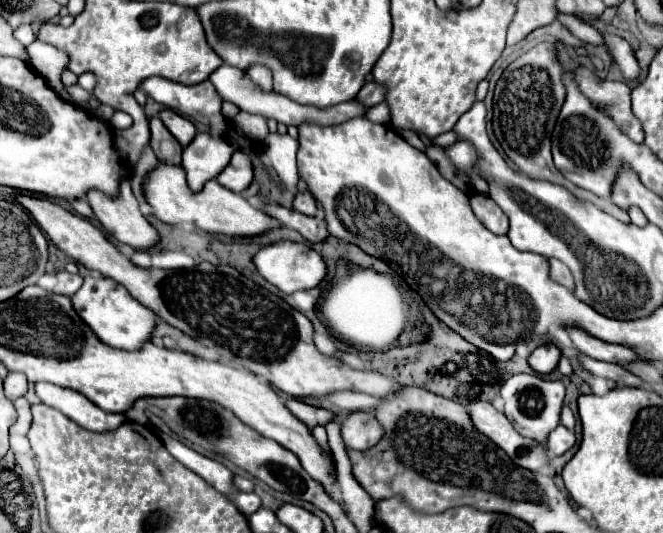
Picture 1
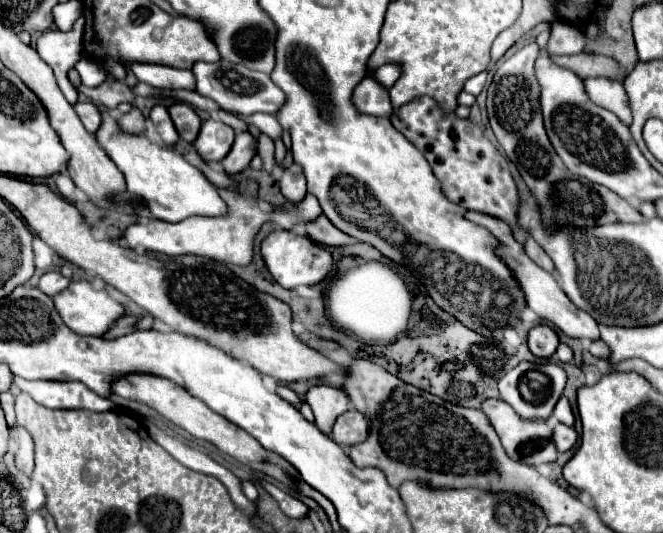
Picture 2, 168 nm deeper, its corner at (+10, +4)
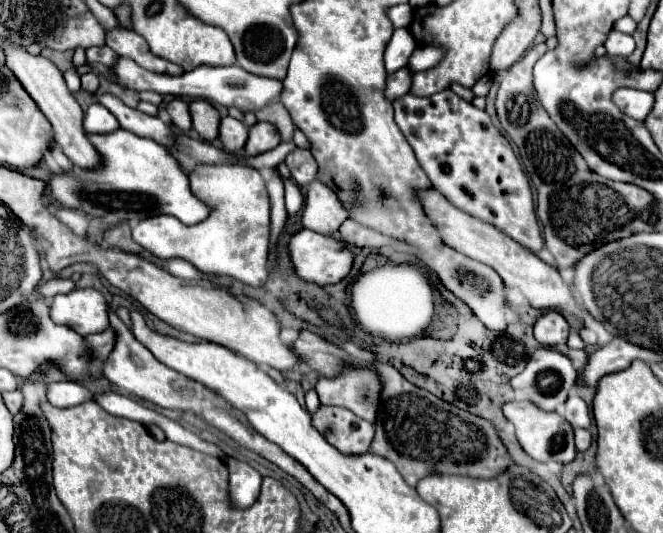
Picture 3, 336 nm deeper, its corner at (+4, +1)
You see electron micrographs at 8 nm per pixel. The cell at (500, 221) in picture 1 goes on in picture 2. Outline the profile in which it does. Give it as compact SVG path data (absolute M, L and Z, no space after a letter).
M467 212L465 218L469 218L471 222L479 224L479 226L485 226L497 240L503 242L503 246L497 250L497 254L505 260L505 264L513 270L515 274L515 280L521 284L523 292L525 292L525 300L527 300L527 308L531 308L535 314L539 314L545 322L549 322L551 326L559 328L563 334L567 334L569 338L575 338L575 340L599 340L599 328L597 328L597 322L581 308L577 308L567 296L565 292L561 290L561 286L557 284L557 280L545 272L543 268L539 268L537 264L533 264L533 260L529 260L529 256L525 256L525 250L521 244L517 244L513 240L513 234L511 234L511 228L503 222L503 220L497 220L495 216L489 216L489 214L483 214L483 212Z

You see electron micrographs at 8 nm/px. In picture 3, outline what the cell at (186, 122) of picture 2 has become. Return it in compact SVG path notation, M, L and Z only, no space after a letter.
M197 99L189 103L191 109L191 119L193 119L193 129L205 139L205 141L213 141L219 135L219 111L207 103L205 99Z

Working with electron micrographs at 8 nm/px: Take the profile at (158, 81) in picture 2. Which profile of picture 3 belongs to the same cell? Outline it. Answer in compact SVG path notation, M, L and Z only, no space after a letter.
M117 27L107 33L107 45L119 55L119 57L131 57L137 65L155 71L155 73L167 73L167 75L181 75L183 69L175 63L169 63L167 59L161 59L153 55L147 47L147 41L133 29Z

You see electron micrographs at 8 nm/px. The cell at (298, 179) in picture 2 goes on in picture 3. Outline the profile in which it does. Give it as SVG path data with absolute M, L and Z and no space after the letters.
M295 147L287 159L285 159L287 167L291 169L291 177L297 185L307 187L315 177L317 177L317 163L315 157L311 155L309 149L299 149Z

